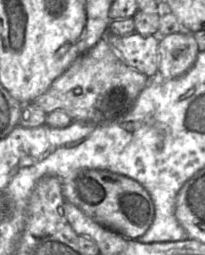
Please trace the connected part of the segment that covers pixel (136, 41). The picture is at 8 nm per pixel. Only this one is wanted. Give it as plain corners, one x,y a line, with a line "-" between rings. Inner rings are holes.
133,32
126,36
106,34
112,48
129,67
149,78
159,78
159,37

